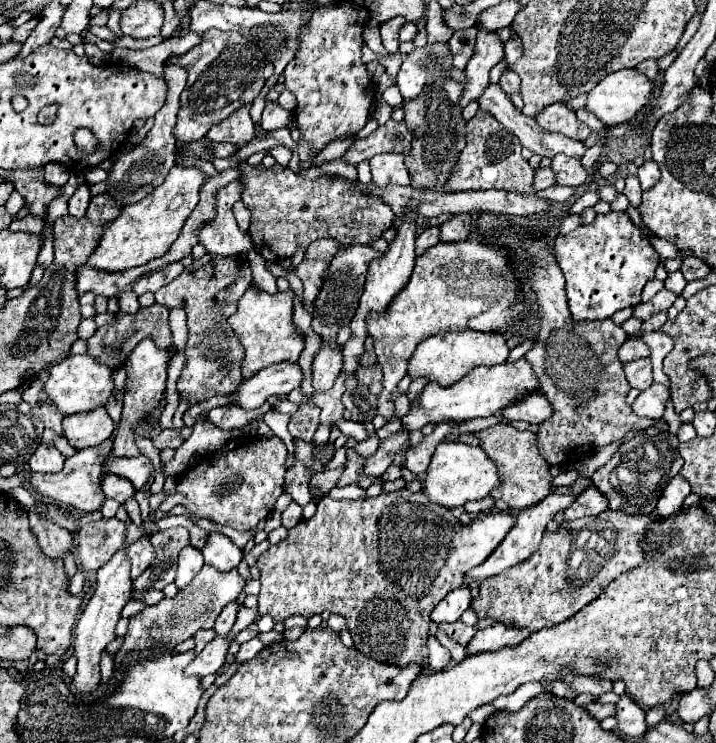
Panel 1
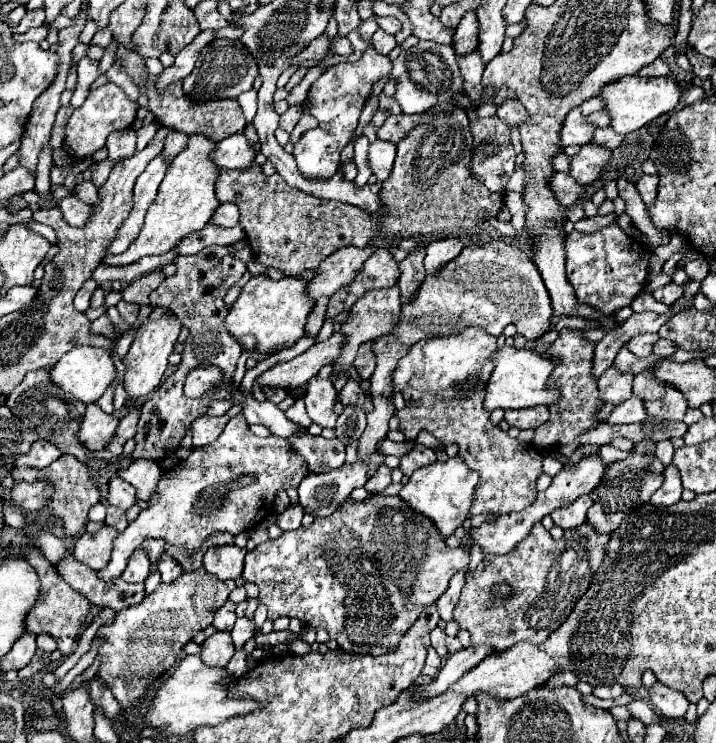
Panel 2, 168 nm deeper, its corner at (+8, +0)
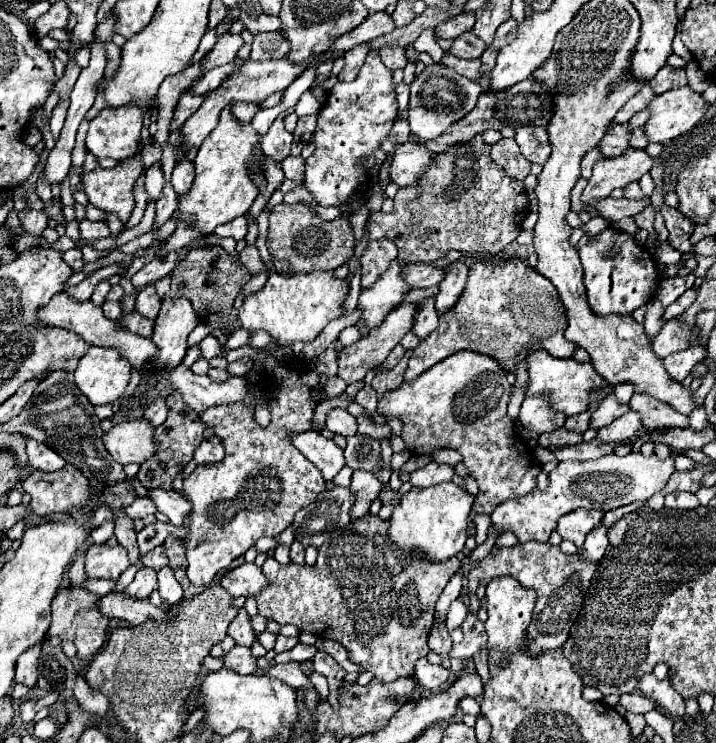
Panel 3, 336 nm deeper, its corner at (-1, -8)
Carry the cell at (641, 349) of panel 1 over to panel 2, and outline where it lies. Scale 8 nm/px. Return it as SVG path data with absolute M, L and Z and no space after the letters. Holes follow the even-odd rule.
M639 334L639 336L635 336L633 340L629 340L627 346L629 346L629 350L631 350L635 356L645 358L645 356L651 354L653 344L655 344L657 340L659 340L659 334Z

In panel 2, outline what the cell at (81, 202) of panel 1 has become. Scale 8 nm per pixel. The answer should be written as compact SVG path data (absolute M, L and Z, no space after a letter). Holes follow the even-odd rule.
M75 194L69 196L69 198L63 198L59 202L59 210L63 214L63 220L69 226L75 226L75 228L85 226L89 222L89 218L91 218L91 212L93 212L93 208L87 206L85 202L81 202Z

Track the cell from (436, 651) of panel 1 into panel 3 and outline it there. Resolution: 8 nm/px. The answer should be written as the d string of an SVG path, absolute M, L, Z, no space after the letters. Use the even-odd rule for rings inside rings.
M420 658L416 662L414 676L416 676L418 684L422 684L424 690L436 692L448 680L448 670L444 666L440 666L440 664L430 664L428 658Z

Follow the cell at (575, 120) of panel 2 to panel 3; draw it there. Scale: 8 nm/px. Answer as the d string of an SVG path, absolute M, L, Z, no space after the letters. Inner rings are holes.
M626 124L608 126L602 140L598 142L598 150L602 152L602 156L618 156L628 148L628 138L630 138L630 132Z

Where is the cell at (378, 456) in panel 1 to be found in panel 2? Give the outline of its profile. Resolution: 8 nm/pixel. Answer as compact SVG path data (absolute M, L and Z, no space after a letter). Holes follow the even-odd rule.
M343 464L325 474L309 474L299 484L299 504L311 516L329 516L341 506L351 490L365 486L367 476L361 464Z

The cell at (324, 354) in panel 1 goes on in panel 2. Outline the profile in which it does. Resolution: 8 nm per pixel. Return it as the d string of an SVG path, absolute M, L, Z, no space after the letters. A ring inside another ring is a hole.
M319 376L309 380L309 388L307 388L307 394L303 400L307 404L309 418L315 424L319 424L323 428L335 428L335 420L339 418L339 414L335 414L335 410L333 410L337 392L335 392L331 380L323 380Z

